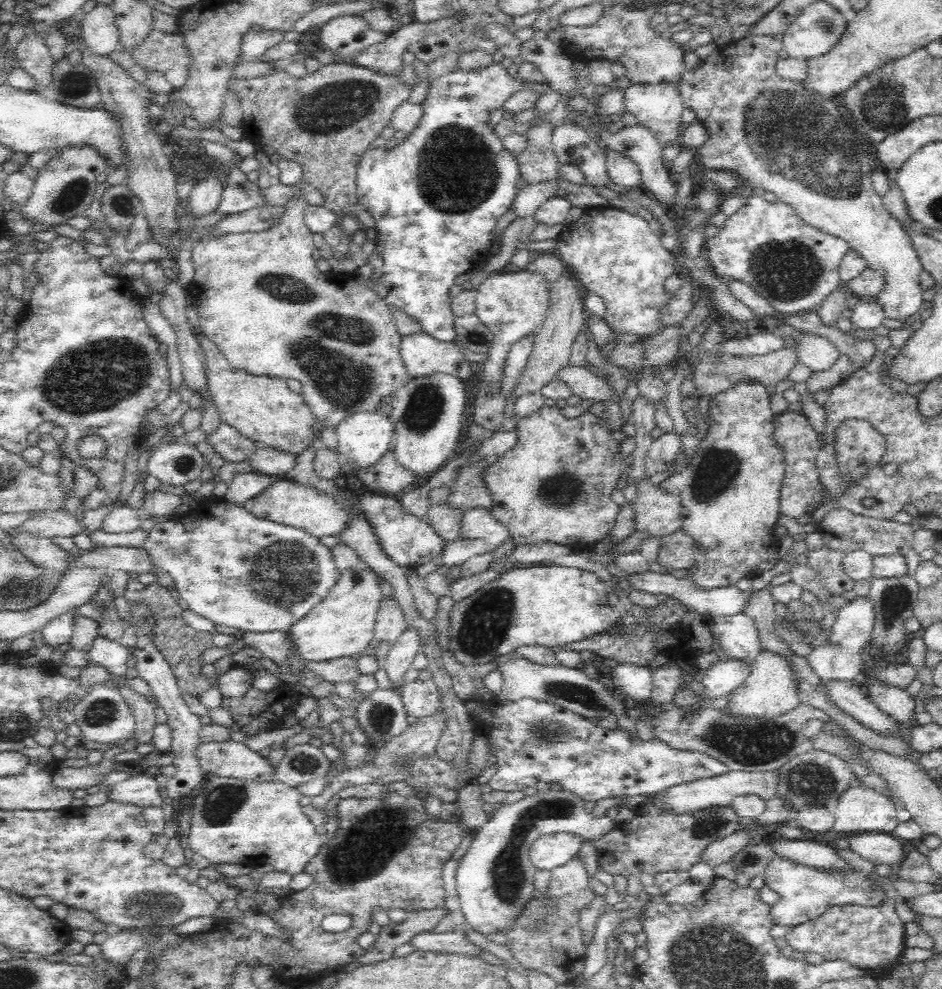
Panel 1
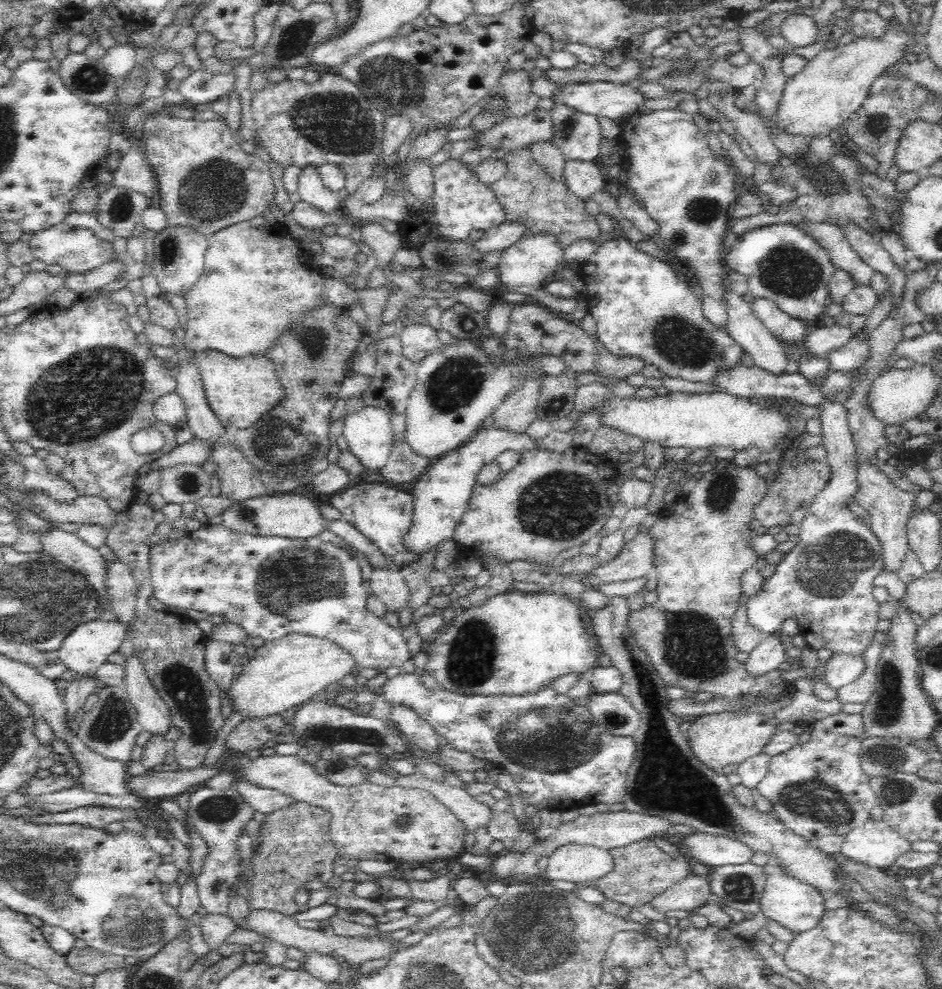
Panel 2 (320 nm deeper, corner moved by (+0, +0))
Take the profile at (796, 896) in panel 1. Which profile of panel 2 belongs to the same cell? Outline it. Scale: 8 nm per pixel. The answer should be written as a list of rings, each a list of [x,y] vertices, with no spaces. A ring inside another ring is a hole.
[[[769,862],[763,867],[767,880],[762,898],[760,899],[760,912],[770,920],[777,922],[784,928],[790,929],[794,934],[801,933],[811,928],[822,918],[826,908],[824,907],[825,895],[820,889],[805,881],[797,880],[780,865]]]

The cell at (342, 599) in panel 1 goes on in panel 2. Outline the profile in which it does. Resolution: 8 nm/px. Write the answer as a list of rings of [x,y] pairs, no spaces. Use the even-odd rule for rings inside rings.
[[[292,633],[265,642],[257,648],[254,658],[236,674],[230,692],[230,697],[234,699],[230,710],[239,712],[244,719],[281,715],[294,706],[310,701],[330,684],[340,682],[355,666],[352,654],[329,637]]]

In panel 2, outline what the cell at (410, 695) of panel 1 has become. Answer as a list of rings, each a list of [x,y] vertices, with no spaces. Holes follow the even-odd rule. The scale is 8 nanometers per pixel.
[[[411,668],[387,680],[380,689],[384,699],[410,705],[430,723],[438,736],[448,740],[447,746],[466,752],[478,761],[504,768],[512,775],[525,806],[538,811],[571,810],[587,805],[622,803],[626,794],[626,776],[636,755],[637,742],[631,736],[609,735],[583,705],[548,687],[521,695],[474,693],[463,695],[450,689],[429,690]]]

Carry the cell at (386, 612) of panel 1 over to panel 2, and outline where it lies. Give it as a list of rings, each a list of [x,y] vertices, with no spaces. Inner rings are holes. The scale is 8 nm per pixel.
[[[376,568],[366,579],[368,591],[374,593],[388,612],[400,612],[408,607],[410,589],[396,568]]]

